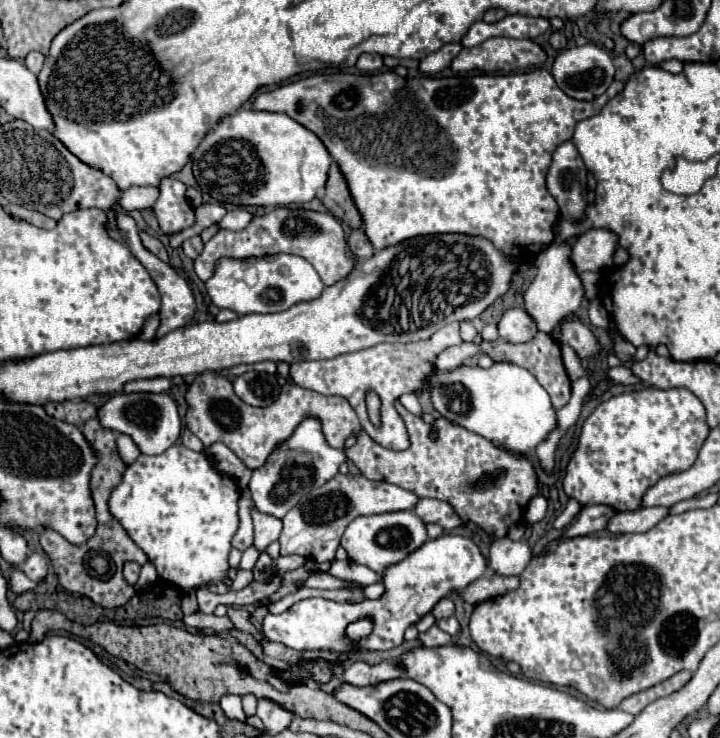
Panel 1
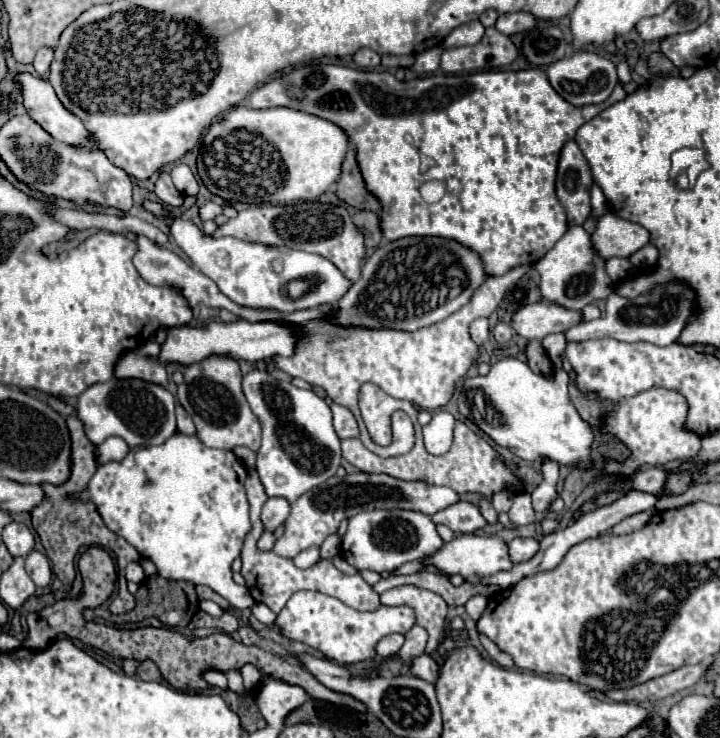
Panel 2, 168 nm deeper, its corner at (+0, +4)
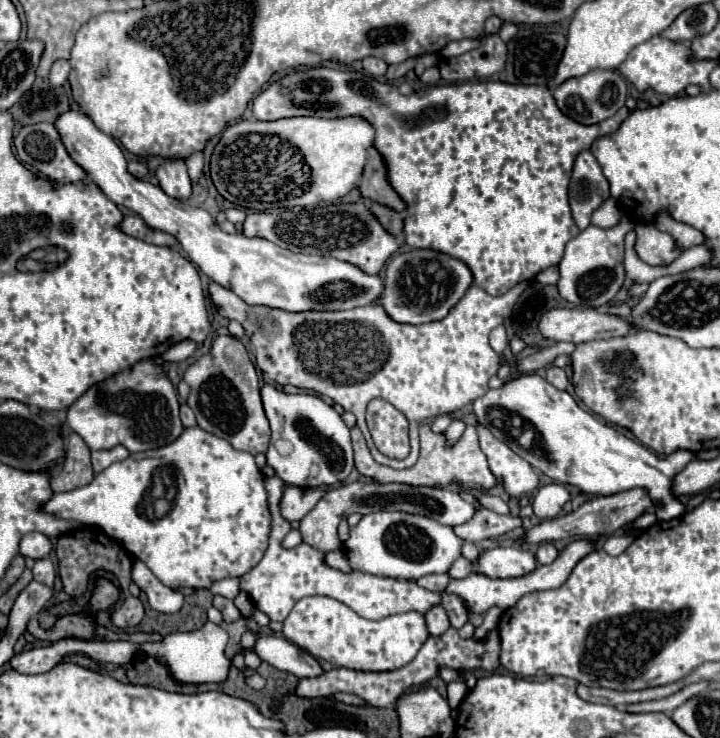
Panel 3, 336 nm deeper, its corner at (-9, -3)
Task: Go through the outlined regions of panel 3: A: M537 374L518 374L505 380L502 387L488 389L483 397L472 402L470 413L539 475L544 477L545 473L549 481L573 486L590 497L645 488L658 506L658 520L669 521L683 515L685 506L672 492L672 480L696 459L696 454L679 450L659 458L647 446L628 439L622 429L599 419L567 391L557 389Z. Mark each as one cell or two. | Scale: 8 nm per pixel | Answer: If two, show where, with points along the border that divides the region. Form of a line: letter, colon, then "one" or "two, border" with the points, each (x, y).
A: one

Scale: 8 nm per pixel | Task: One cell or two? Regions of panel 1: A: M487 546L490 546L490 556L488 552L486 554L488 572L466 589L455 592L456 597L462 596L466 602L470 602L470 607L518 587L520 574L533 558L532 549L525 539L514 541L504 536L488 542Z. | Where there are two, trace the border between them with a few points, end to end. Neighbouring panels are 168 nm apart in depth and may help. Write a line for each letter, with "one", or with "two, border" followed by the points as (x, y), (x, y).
A: two, border (488, 572), (504, 576), (516, 575), (518, 577)

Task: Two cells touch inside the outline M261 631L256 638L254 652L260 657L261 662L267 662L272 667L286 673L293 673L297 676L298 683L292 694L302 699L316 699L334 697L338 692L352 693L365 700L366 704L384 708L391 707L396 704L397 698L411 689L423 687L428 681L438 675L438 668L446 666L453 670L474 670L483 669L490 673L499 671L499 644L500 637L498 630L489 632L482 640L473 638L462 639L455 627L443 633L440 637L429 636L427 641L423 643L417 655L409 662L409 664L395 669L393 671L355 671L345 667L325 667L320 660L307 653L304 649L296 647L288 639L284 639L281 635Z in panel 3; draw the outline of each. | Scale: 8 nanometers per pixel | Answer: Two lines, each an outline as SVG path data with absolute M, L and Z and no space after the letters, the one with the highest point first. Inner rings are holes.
M451 626L440 637L429 636L413 660L399 669L366 672L355 671L345 667L329 667L320 677L298 678L298 683L292 694L302 699L316 699L334 697L338 692L352 693L361 697L370 706L378 708L391 707L396 704L397 698L402 693L427 685L429 680L438 675L440 666L446 666L453 670L474 670L480 668L490 673L499 671L499 644L498 630L493 630L482 640L476 641L473 638L462 639L458 630Z
M261 631L256 638L254 652L261 662L267 662L272 667L286 673L293 673L297 678L320 677L327 667L320 660L307 653L304 649L296 647L281 635Z

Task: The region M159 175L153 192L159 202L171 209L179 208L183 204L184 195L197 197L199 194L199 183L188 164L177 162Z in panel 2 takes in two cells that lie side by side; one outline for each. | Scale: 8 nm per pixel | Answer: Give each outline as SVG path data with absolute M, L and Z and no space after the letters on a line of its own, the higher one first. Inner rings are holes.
M177 162L172 164L168 171L173 180L174 186L180 193L197 197L199 194L199 183L196 181L195 175L192 173L188 164Z
M168 169L160 172L154 186L154 193L159 202L163 202L171 209L179 208L183 204L183 195L176 189Z

